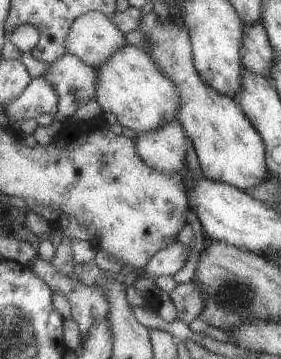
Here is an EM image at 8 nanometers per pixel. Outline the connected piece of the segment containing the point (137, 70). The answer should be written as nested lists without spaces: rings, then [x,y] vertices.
[[[129,44],[99,68],[101,90],[97,100],[106,112],[117,116],[121,125],[134,129],[138,134],[147,134],[177,120],[183,106],[180,88],[165,74],[157,58],[153,58],[146,50]]]

